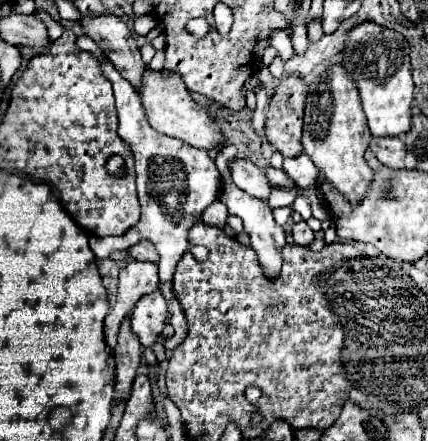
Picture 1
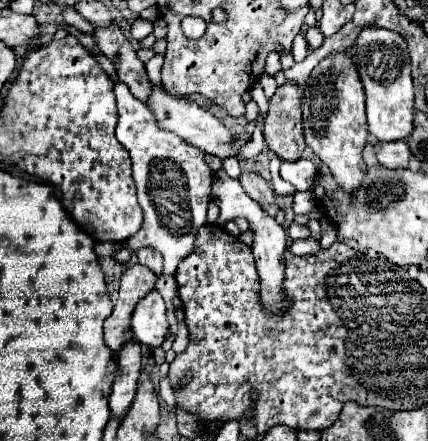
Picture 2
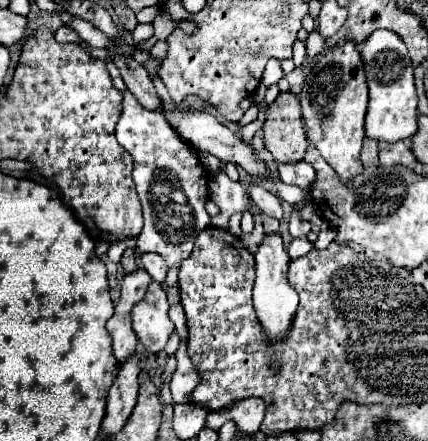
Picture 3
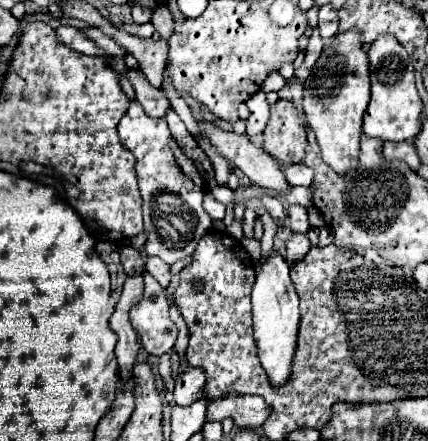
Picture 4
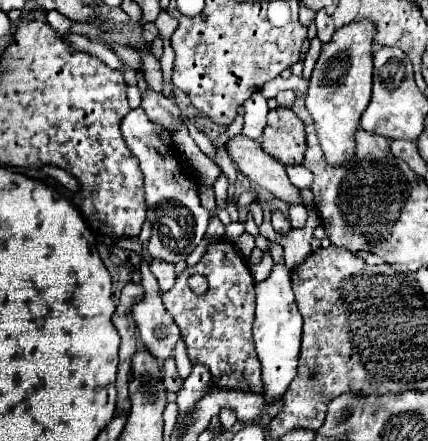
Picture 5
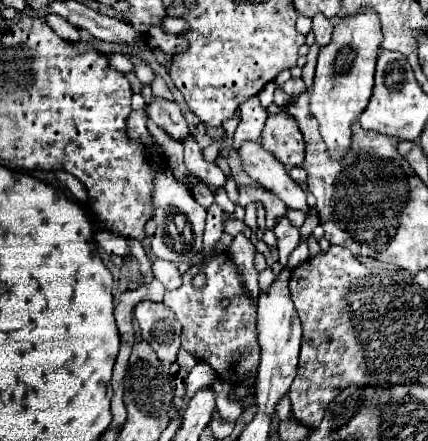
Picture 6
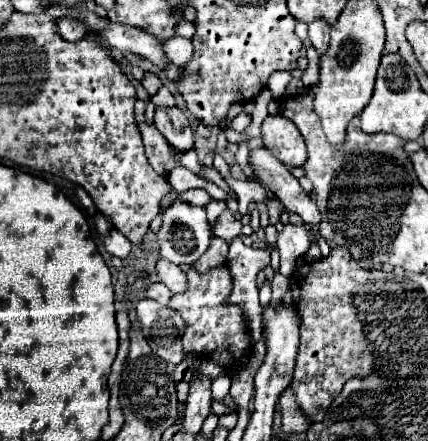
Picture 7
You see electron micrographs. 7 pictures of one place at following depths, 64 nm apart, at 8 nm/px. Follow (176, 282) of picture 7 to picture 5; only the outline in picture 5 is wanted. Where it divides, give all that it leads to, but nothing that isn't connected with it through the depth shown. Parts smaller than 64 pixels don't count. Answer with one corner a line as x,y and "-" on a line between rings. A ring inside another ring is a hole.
152,260
150,270
156,276
162,292
166,292
166,290
170,290
174,286
174,282
176,282
176,270
174,270
172,264
162,262
162,260

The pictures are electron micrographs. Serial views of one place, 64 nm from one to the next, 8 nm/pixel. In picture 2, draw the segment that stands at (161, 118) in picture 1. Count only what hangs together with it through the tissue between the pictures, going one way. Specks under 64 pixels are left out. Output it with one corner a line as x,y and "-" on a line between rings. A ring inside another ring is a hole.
154,88
152,100
148,102
150,110
154,112
158,124
170,132
176,132
182,140
186,140
188,144
200,148
202,152
214,154
218,158
230,158
230,156
238,156
240,150
234,146
234,136
232,132
208,110
202,110
198,104
190,102
188,98
176,98
176,96
168,96
168,92
164,88

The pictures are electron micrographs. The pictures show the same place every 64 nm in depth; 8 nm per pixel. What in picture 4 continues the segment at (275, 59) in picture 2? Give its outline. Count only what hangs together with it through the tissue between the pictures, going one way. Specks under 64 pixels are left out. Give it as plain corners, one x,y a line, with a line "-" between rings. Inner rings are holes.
270,72
270,76
262,84
262,92
278,92
286,86
286,79
282,78
278,72

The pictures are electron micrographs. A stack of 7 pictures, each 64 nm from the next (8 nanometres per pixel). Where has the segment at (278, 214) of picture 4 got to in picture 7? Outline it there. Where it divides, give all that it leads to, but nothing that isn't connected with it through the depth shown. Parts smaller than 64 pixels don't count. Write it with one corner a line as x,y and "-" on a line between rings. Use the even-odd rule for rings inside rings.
286,224
278,234
278,252
280,252
280,272
284,276
292,276
296,270
296,260
302,258
310,248
310,234
300,226

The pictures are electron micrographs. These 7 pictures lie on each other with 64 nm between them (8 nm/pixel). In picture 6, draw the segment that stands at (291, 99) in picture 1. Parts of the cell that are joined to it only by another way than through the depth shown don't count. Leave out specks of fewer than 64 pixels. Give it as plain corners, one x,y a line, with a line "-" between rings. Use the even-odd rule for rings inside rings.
286,110
268,114
266,126
262,130
262,146
272,152
286,168
294,168
304,162
302,132
296,120
286,114

